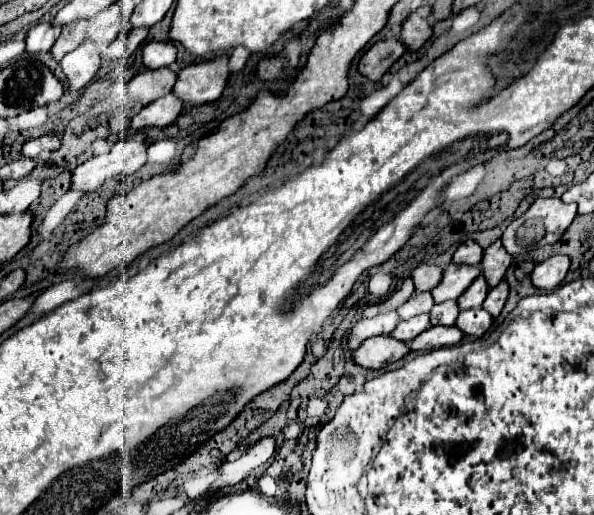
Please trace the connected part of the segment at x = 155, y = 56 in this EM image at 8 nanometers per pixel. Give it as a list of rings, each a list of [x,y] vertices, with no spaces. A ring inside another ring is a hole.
[[[157,40],[145,42],[141,52],[143,52],[143,62],[149,70],[169,66],[171,62],[175,62],[177,56],[177,48],[173,46],[173,42],[157,42]]]

